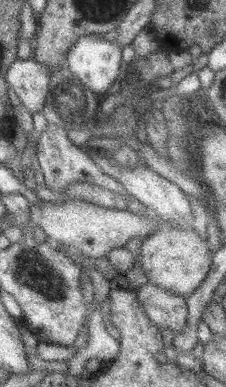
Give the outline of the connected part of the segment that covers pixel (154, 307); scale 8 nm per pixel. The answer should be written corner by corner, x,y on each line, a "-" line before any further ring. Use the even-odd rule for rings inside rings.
149,284
135,285
132,291
152,325
160,331
172,332
172,335
182,333
188,315
184,297

